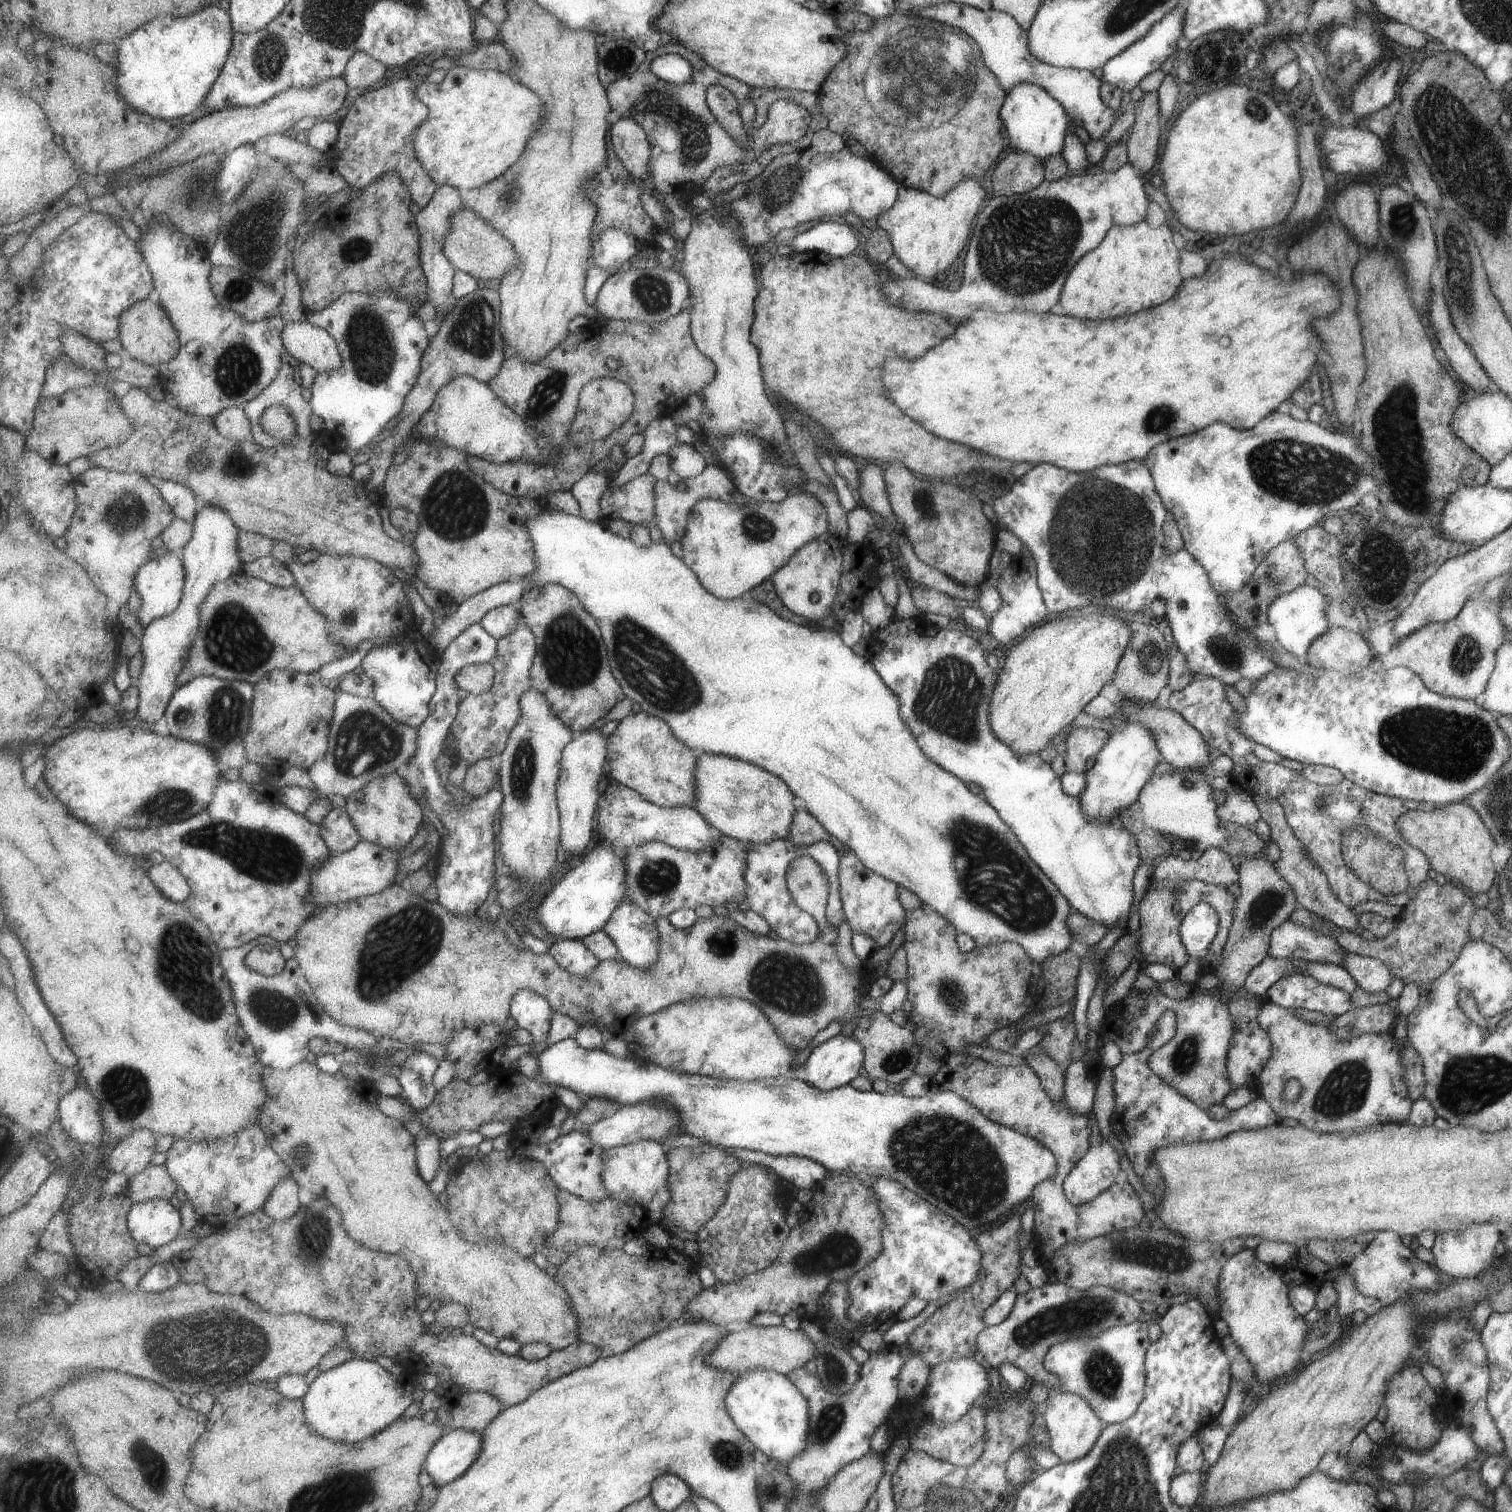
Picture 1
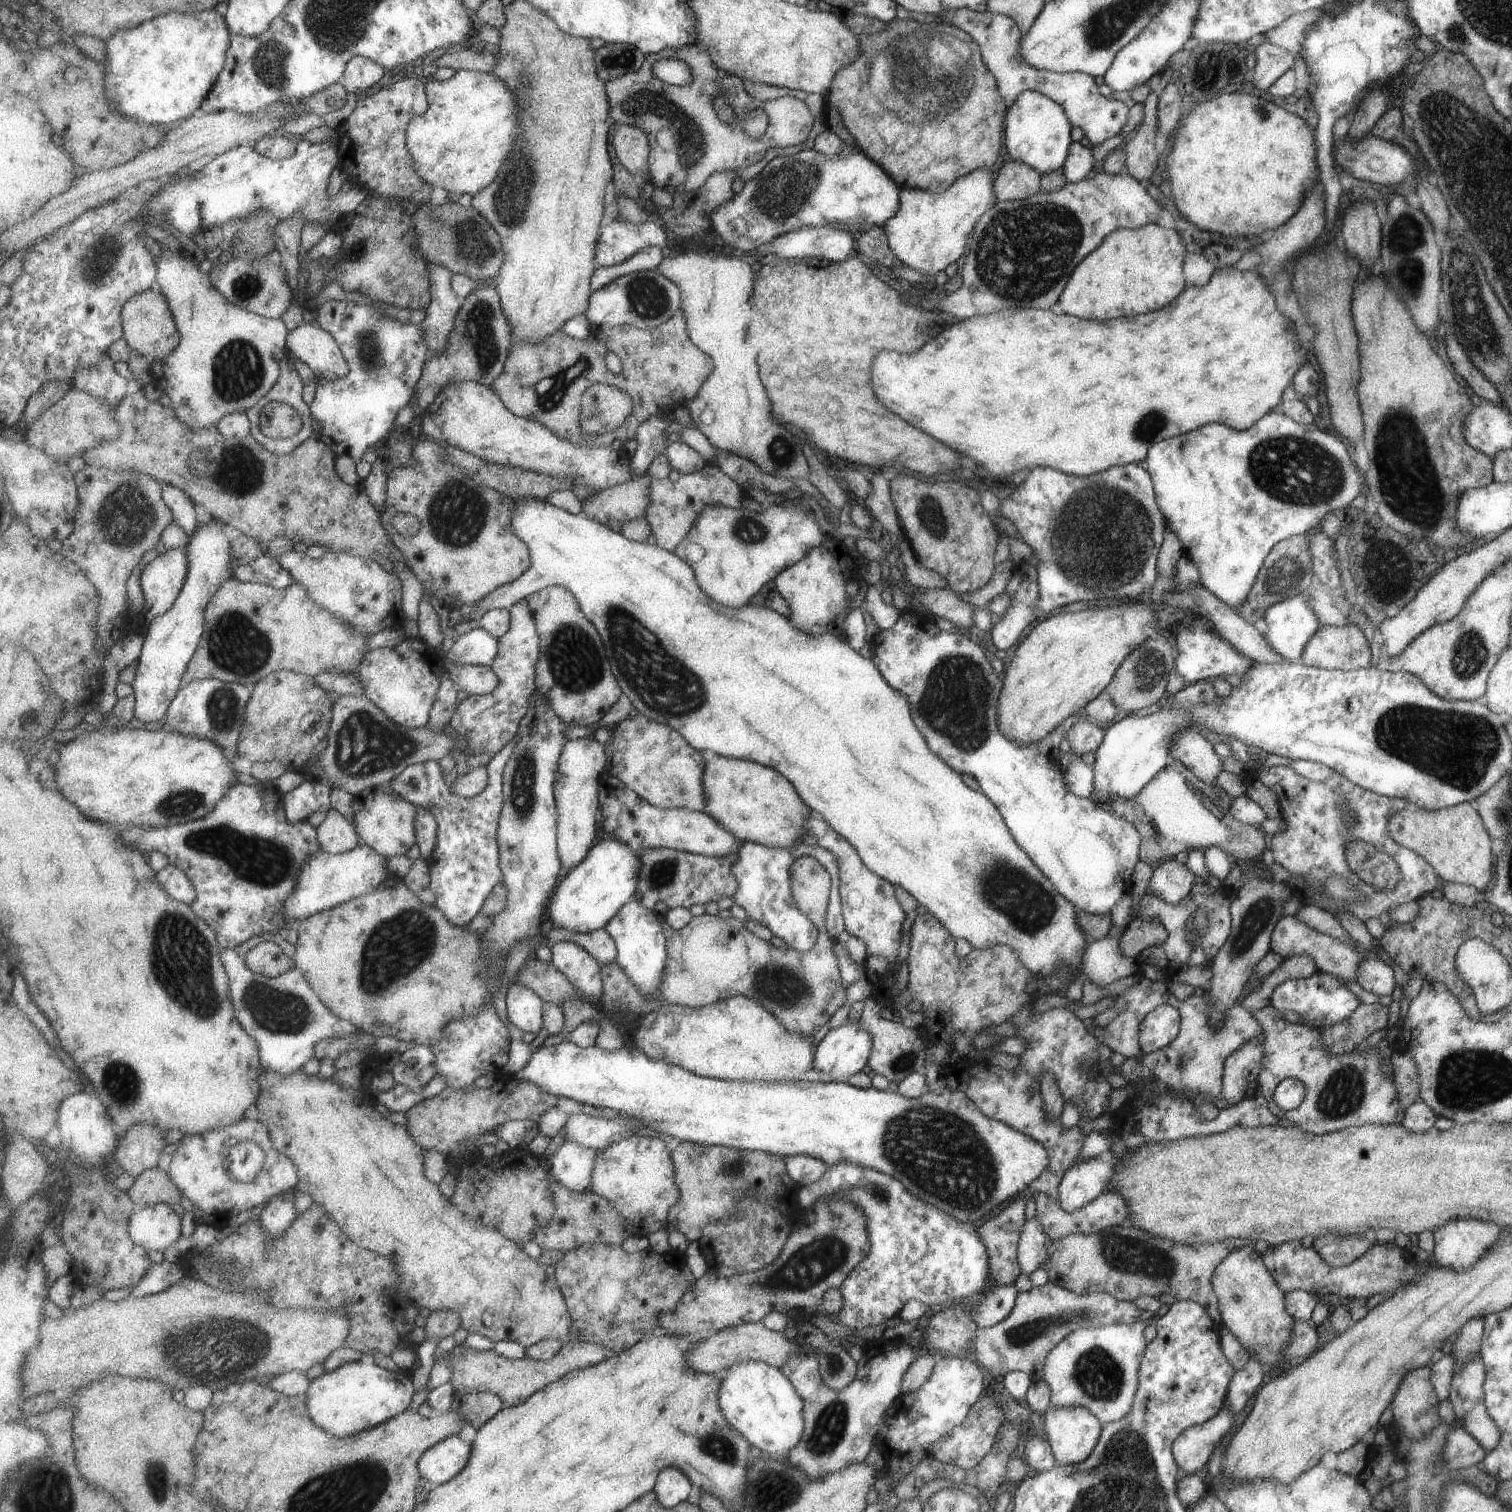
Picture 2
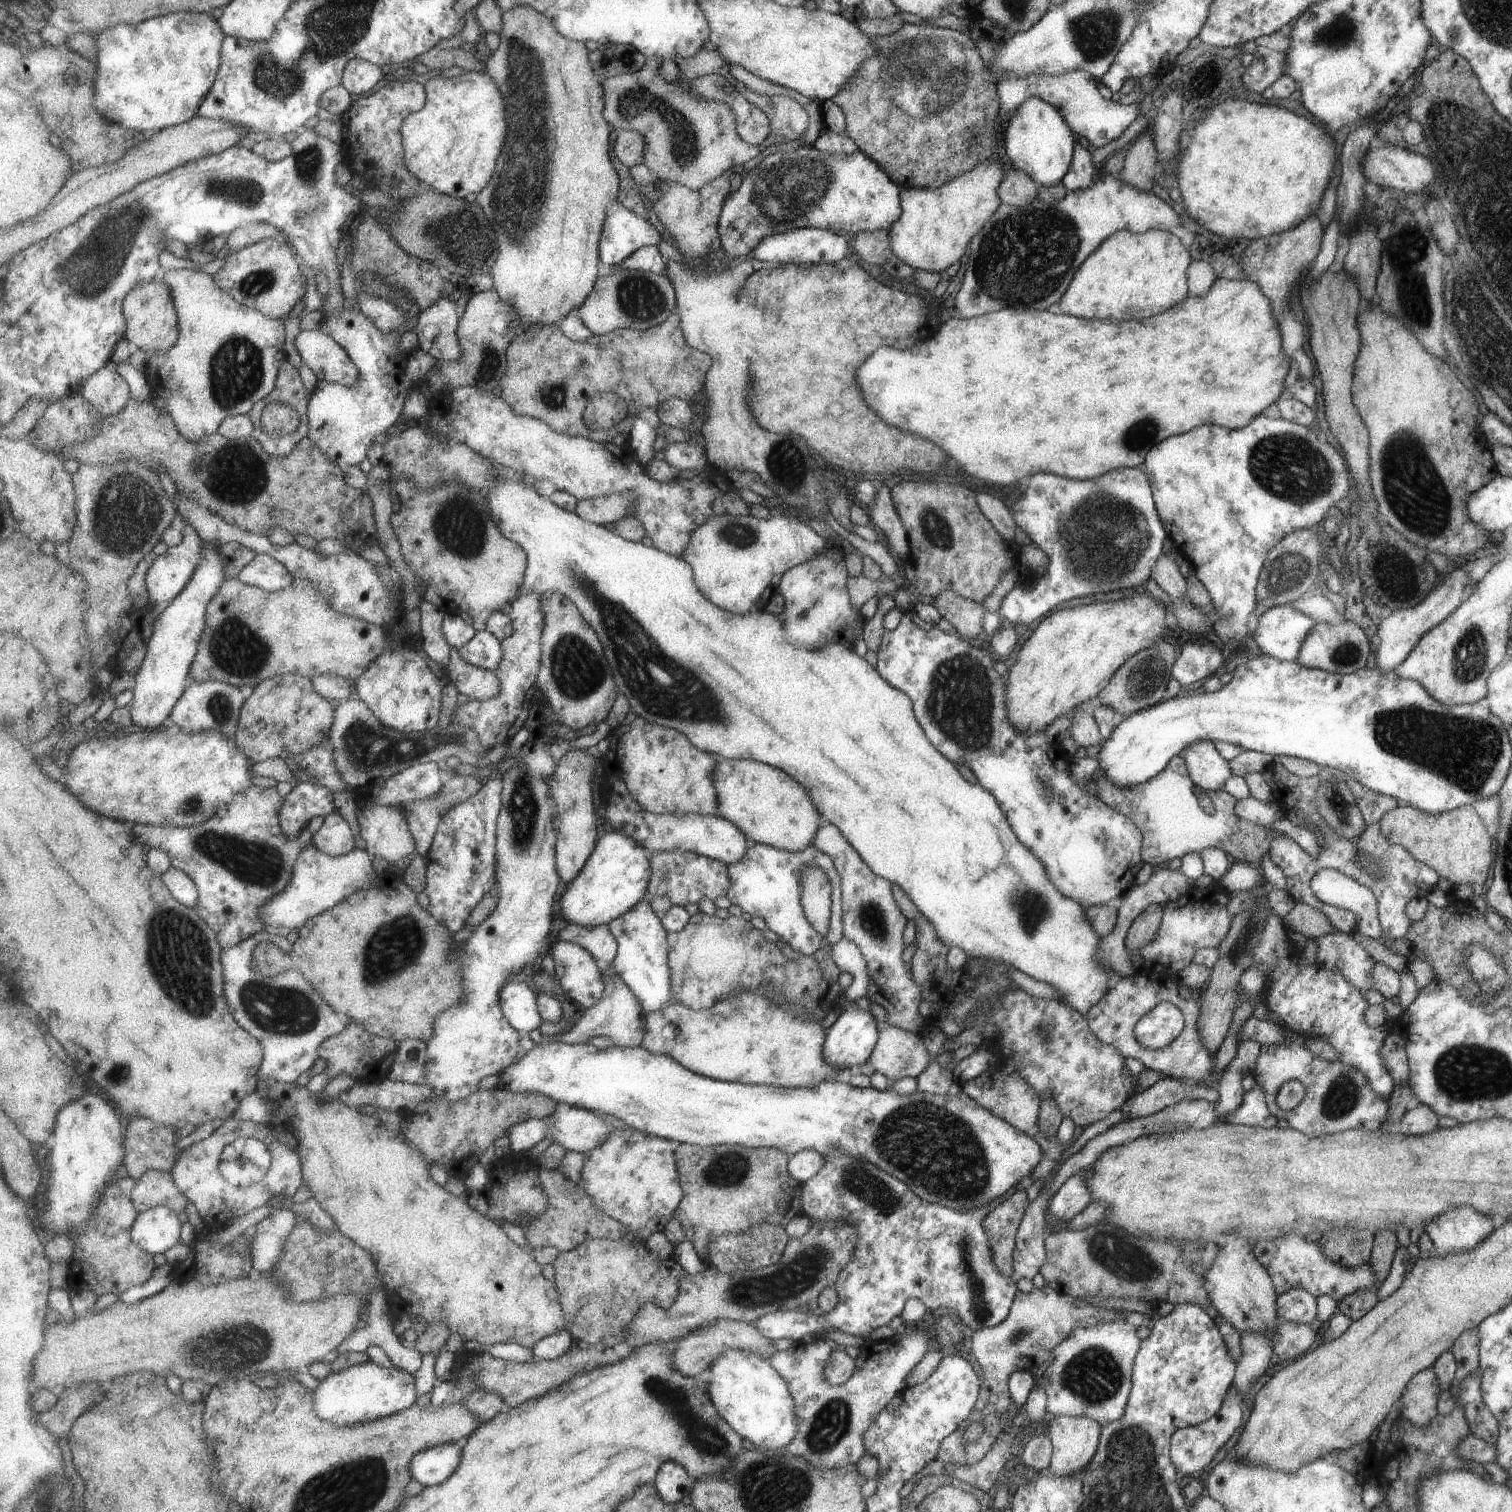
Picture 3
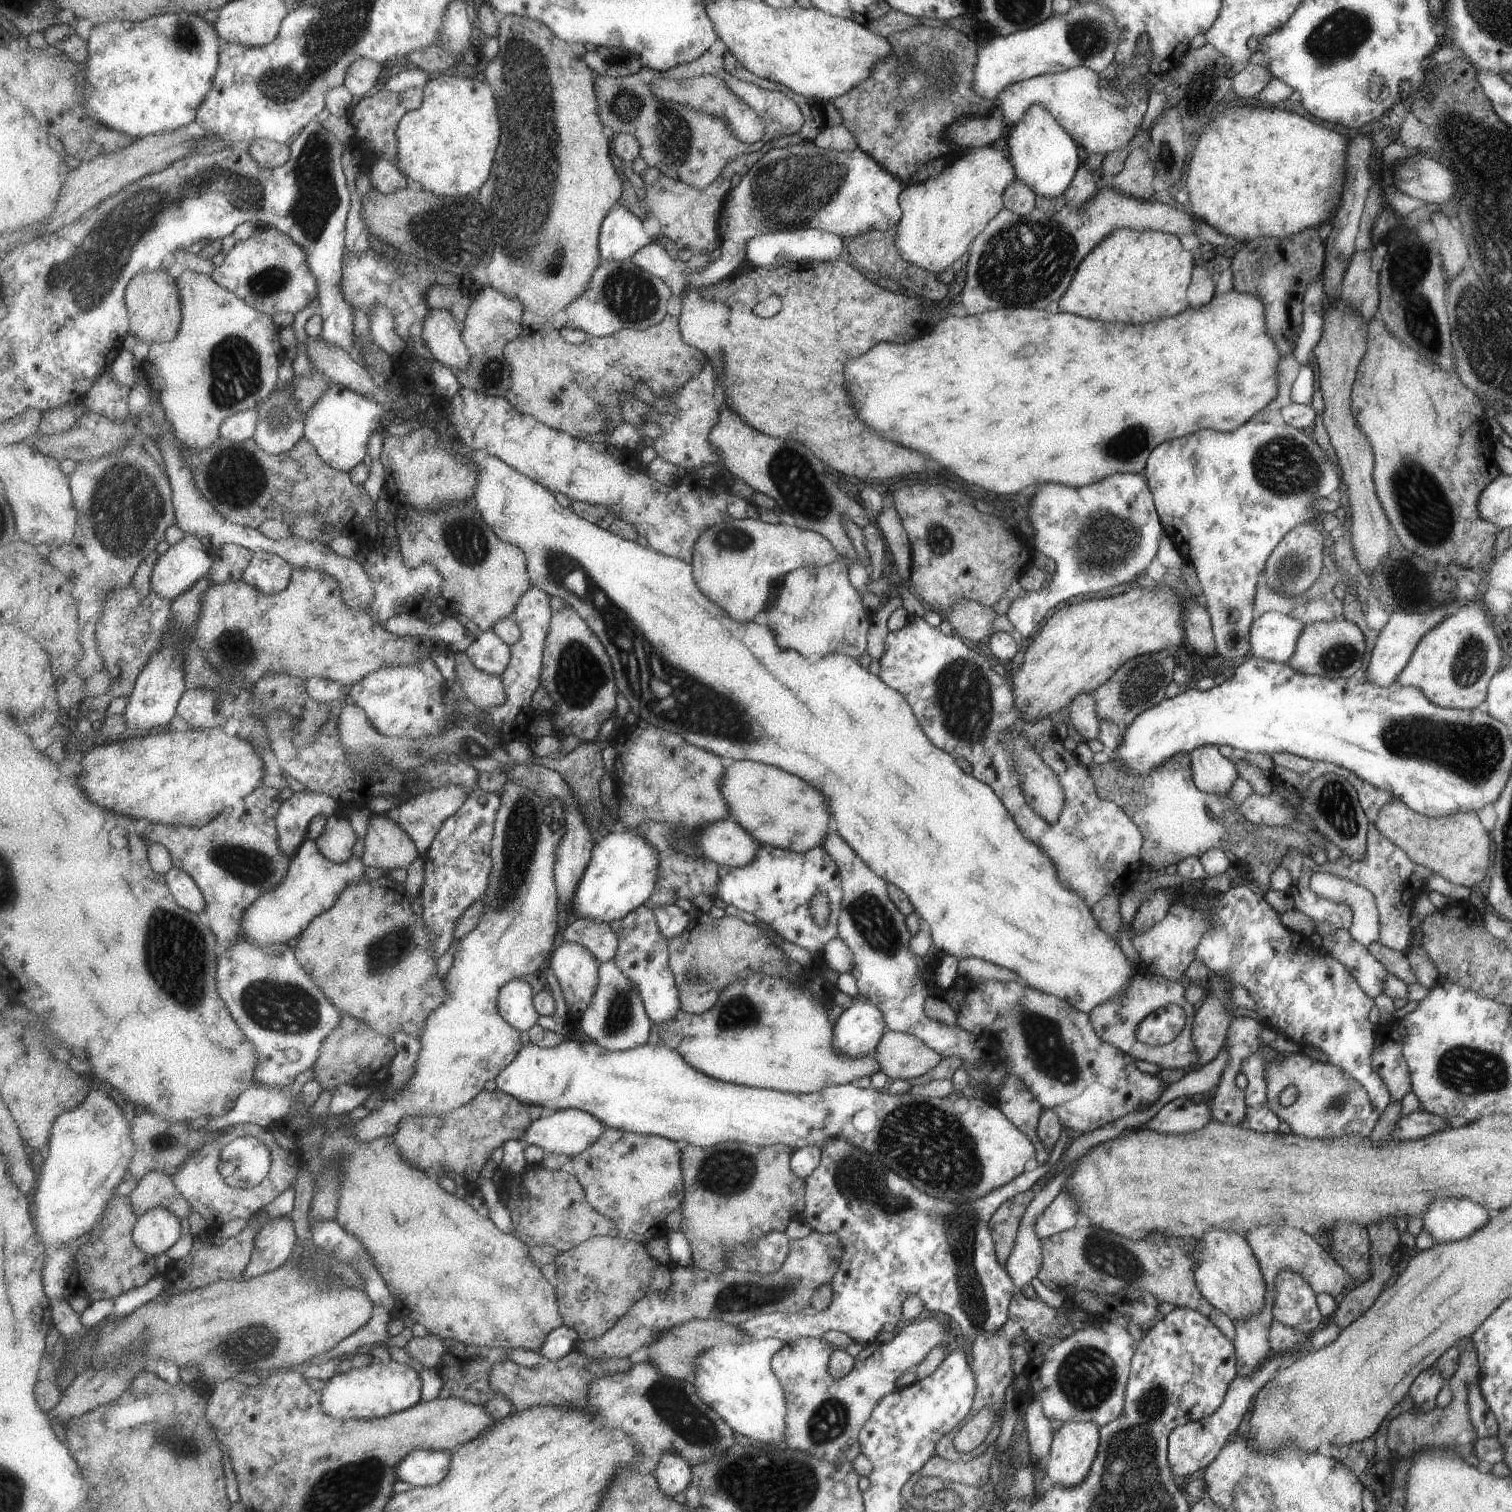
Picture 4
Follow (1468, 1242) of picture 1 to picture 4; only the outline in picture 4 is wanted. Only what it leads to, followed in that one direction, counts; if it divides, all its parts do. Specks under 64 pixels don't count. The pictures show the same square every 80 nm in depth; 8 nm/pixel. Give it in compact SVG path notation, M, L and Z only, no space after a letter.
M1433 1199L1424 1212L1422 1228L1436 1243L1469 1238L1489 1220L1487 1211L1469 1199Z

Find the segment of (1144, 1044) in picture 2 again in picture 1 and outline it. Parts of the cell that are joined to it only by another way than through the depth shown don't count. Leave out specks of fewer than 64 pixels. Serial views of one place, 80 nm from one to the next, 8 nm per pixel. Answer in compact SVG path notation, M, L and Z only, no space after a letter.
M1165 1010L1155 1024L1155 1033L1140 1051L1123 1055L1120 1061L1111 1068L1111 1080L1114 1104L1108 1119L1110 1132L1123 1146L1133 1172L1141 1179L1144 1188L1153 1198L1164 1197L1166 1186L1161 1182L1160 1170L1151 1160L1154 1151L1175 1144L1191 1144L1195 1140L1217 1140L1227 1136L1229 1132L1238 1130L1263 1129L1266 1126L1280 1123L1281 1118L1261 1098L1248 1102L1245 1106L1230 1111L1222 1119L1209 1117L1201 1107L1192 1103L1180 1091L1175 1090L1169 1083L1163 1082L1148 1066L1148 1058L1173 1038L1176 1032L1176 1014Z

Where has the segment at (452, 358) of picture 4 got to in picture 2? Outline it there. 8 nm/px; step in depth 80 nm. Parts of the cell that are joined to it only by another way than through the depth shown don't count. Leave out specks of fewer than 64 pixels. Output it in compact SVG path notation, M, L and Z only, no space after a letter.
M426 258L426 267L430 278L432 280L432 301L429 308L427 318L422 322L421 325L424 329L424 338L428 342L431 352L442 351L448 342L448 336L453 325L455 324L458 312L465 302L464 298L461 298L453 288L452 278L455 274L450 268L447 268L444 264L429 261Z

